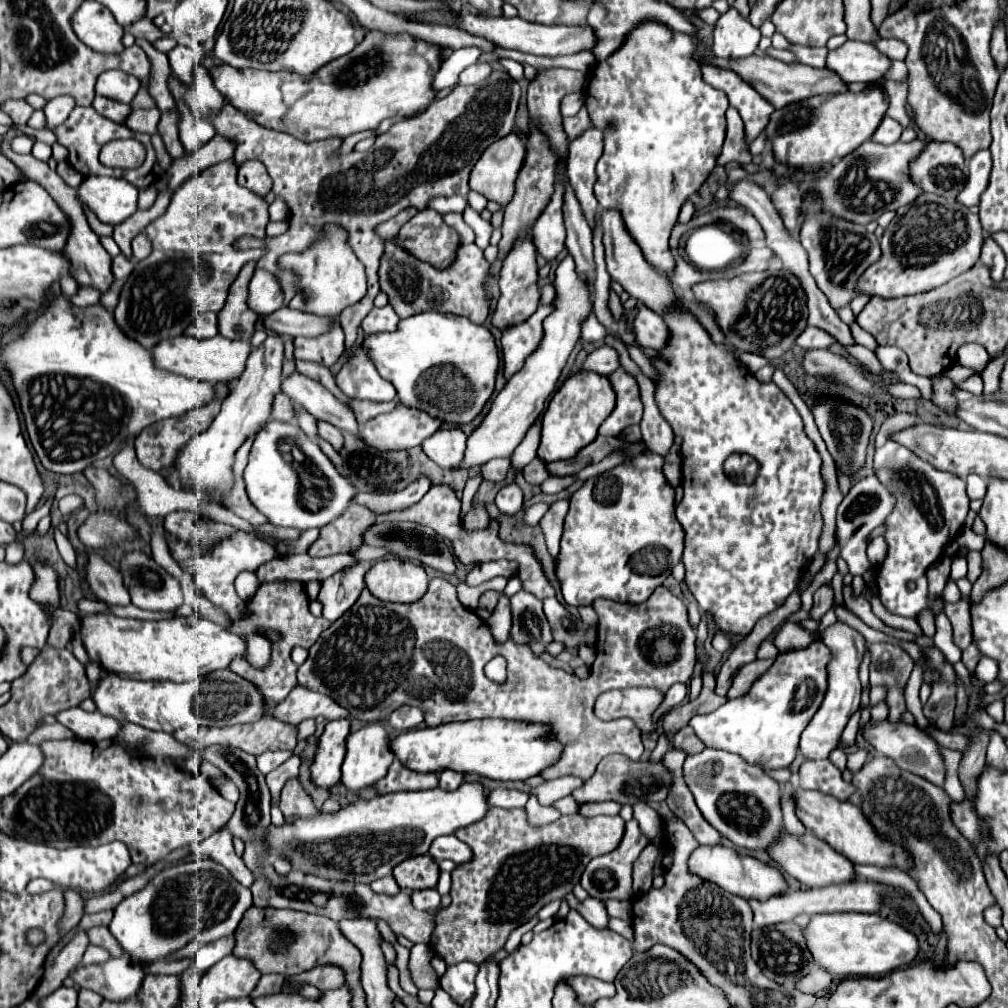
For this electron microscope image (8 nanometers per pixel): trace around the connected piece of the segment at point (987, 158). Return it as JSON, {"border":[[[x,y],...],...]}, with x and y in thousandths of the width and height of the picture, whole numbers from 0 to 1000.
{"border":[[[971,149],[961,157],[961,181],[957,183],[957,188],[949,194],[949,200],[955,204],[967,204],[971,202],[971,194],[975,192],[983,171],[983,153],[979,149]]]}

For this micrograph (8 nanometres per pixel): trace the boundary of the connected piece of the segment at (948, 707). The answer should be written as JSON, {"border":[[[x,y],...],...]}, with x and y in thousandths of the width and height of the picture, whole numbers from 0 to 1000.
{"border":[[[926,643],[918,647],[922,651],[922,659],[936,669],[936,675],[932,679],[926,679],[926,687],[920,698],[916,700],[916,708],[932,724],[943,726],[945,704],[947,704],[947,667],[945,667],[945,661],[934,649],[934,645]]]}

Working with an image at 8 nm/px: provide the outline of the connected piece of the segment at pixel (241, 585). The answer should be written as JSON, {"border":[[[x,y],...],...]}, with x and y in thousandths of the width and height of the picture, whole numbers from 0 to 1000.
{"border":[[[239,567],[233,575],[233,583],[235,583],[235,589],[239,591],[239,595],[247,595],[251,591],[251,587],[255,587],[255,581],[257,581],[257,575],[255,575],[253,567]]]}

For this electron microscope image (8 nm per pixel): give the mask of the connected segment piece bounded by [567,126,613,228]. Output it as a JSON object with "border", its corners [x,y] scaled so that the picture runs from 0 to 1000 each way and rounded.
{"border":[[[584,125],[580,131],[576,131],[566,143],[564,143],[564,159],[563,159],[563,175],[564,175],[564,181],[576,200],[576,206],[580,210],[580,216],[584,220],[584,224],[588,226],[590,224],[590,208],[594,206],[592,198],[590,198],[590,192],[588,192],[588,183],[592,179],[592,173],[590,173],[590,163],[592,159],[596,157],[596,151],[598,151],[598,137],[600,137],[600,131],[608,127],[608,125],[602,125],[602,127],[592,127],[592,125]]]}

